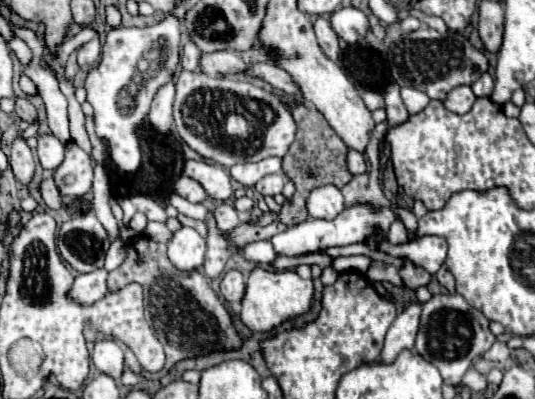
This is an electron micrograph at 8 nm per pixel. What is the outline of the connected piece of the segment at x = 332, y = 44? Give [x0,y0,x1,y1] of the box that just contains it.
[314,16,340,60]

